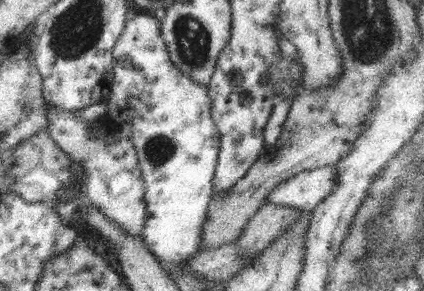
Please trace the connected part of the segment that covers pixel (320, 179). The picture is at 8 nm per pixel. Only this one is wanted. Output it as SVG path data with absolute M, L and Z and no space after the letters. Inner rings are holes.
M329 167L304 170L282 182L265 200L311 212L339 186L338 169Z

